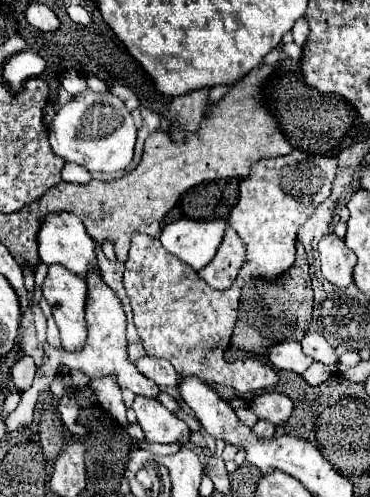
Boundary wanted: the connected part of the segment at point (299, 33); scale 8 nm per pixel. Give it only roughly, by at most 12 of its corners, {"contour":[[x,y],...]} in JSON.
{"contour":[[301,17],[293,27],[293,39],[299,47],[307,41],[309,27]]}

